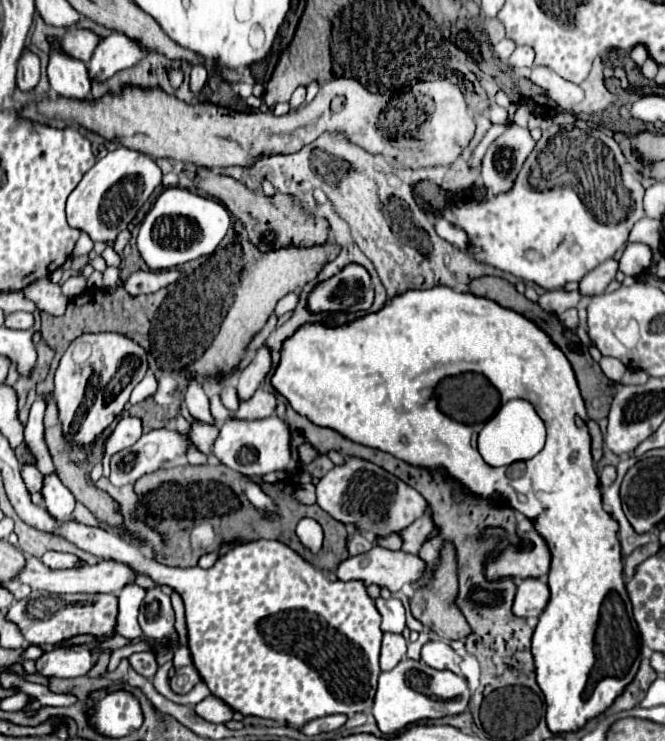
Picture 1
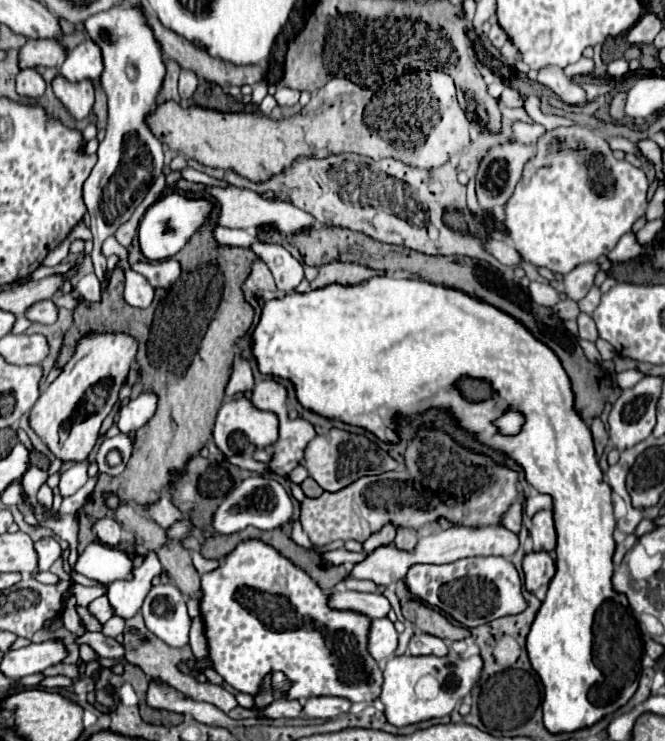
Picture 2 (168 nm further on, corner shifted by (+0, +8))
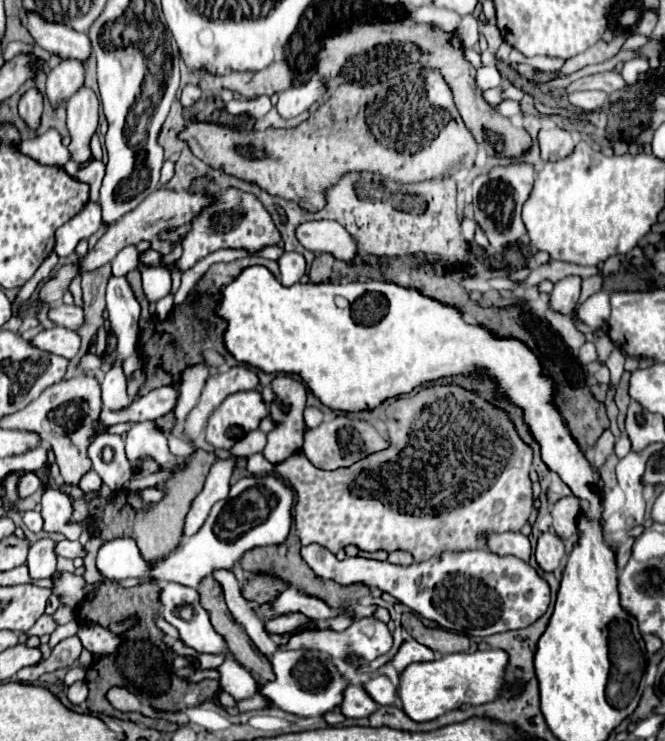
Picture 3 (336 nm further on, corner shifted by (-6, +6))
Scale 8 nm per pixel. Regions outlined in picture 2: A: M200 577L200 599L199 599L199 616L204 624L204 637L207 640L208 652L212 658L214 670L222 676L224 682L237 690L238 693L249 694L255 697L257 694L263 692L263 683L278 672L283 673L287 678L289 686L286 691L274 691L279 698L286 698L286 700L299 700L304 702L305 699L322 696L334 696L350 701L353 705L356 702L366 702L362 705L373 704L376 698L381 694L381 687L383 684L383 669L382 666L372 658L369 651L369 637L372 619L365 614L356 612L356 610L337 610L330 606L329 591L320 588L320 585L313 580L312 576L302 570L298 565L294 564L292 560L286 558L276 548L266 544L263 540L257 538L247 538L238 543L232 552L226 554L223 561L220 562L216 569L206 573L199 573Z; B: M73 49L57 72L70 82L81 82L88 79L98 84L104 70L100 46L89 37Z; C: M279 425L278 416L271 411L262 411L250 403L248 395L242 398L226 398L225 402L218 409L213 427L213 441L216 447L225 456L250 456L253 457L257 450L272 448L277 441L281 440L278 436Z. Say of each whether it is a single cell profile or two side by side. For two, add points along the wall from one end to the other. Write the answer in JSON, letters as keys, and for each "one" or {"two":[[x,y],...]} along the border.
{"A":"one","B":"one","C":"one"}

